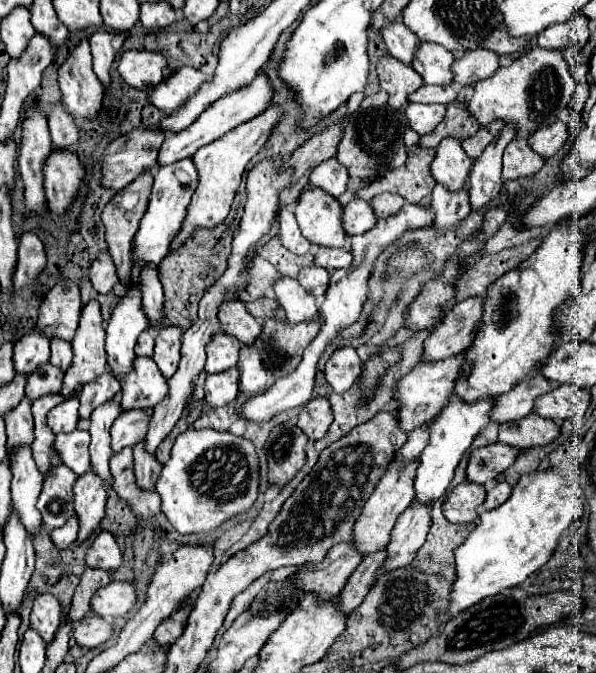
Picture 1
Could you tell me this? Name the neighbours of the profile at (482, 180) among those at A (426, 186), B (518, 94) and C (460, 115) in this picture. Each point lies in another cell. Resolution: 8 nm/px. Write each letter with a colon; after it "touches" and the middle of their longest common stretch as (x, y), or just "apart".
A: apart
B: touches (514, 124)
C: apart

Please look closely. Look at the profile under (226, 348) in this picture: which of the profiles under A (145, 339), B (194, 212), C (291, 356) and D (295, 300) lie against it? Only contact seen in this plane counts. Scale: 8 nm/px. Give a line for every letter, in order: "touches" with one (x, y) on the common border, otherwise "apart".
A: apart
B: apart
C: touches (238, 355)
D: apart

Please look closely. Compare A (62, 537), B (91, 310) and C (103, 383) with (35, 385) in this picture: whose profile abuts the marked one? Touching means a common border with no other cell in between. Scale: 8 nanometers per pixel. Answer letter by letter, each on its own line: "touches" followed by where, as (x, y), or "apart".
A: apart
B: touches (62, 381)
C: apart

